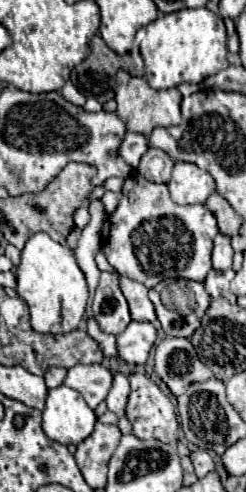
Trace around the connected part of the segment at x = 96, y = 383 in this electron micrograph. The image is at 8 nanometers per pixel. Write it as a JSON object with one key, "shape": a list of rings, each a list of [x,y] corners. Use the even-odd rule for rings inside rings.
{"shape":[[[74,365],[68,369],[64,385],[78,391],[84,401],[96,409],[112,387],[112,371],[104,365]]]}

